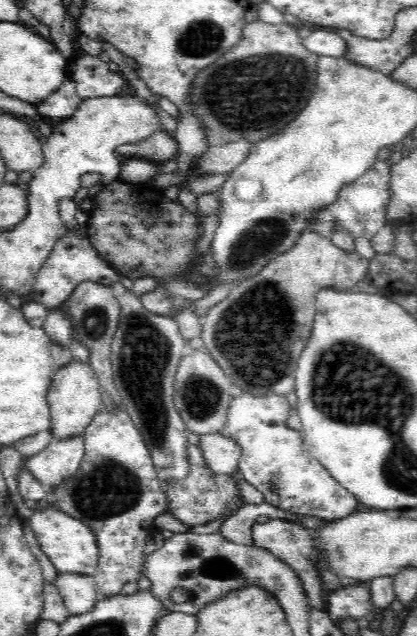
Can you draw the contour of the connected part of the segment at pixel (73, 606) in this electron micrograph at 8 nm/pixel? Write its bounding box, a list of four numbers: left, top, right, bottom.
[55,572,99,616]

